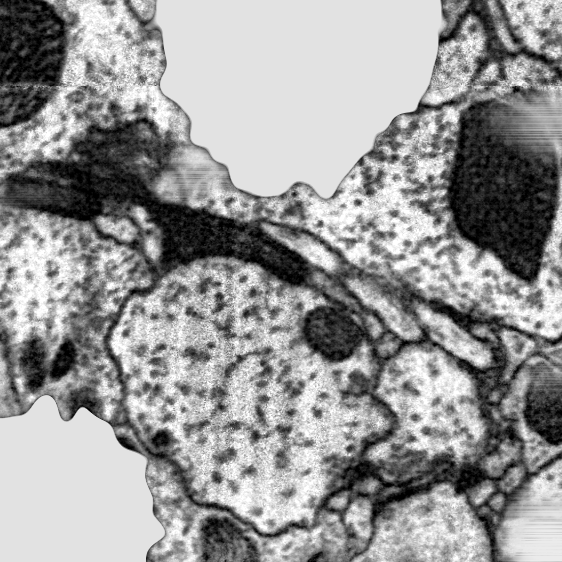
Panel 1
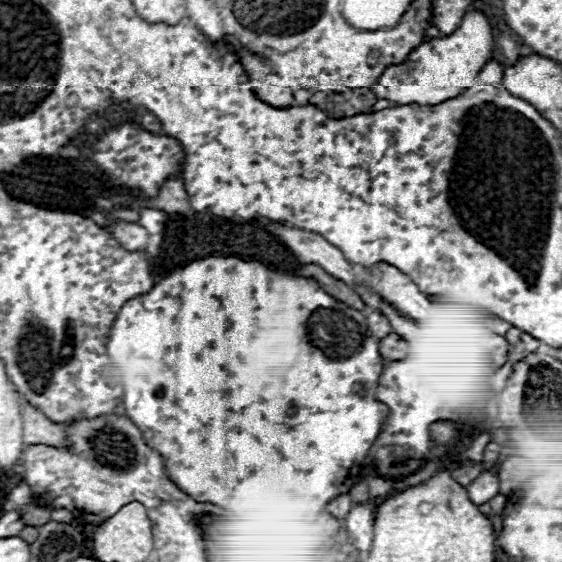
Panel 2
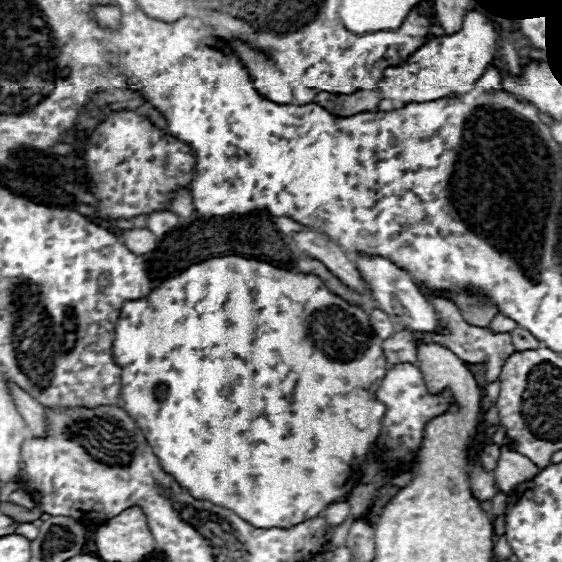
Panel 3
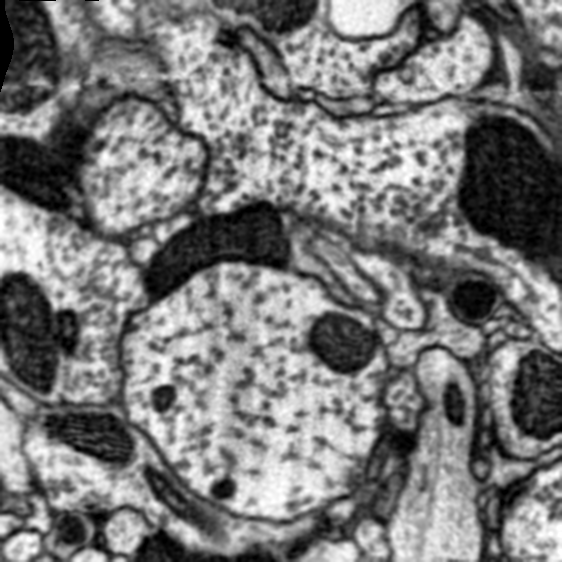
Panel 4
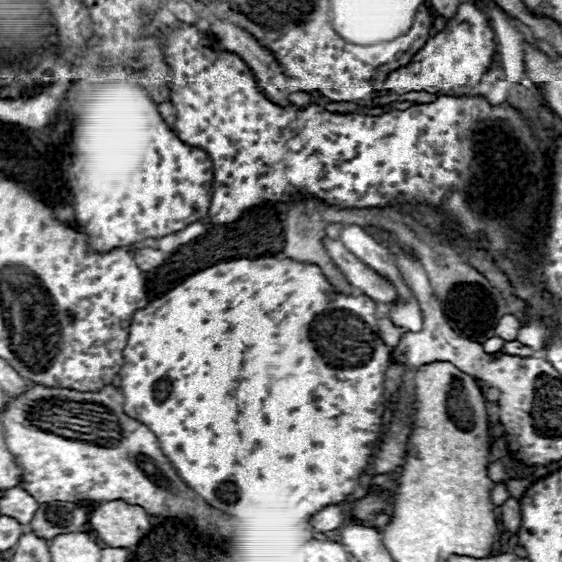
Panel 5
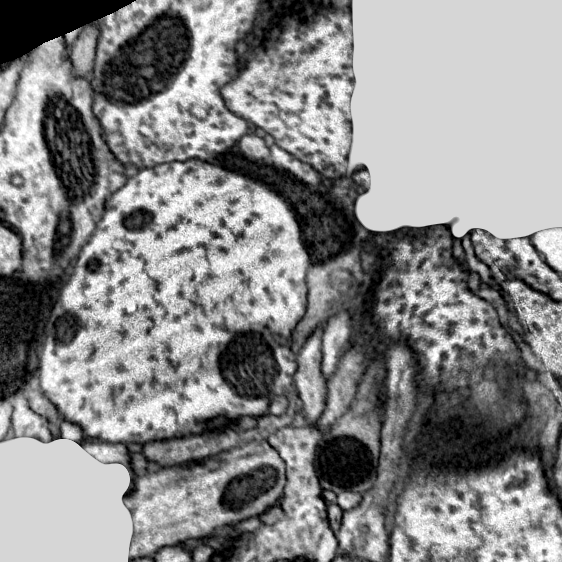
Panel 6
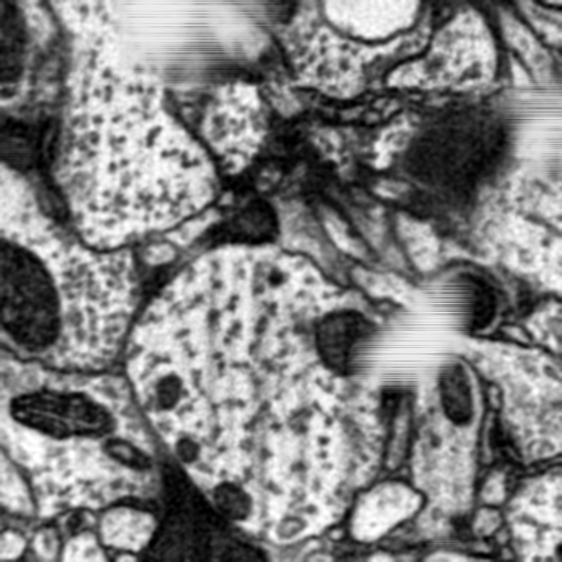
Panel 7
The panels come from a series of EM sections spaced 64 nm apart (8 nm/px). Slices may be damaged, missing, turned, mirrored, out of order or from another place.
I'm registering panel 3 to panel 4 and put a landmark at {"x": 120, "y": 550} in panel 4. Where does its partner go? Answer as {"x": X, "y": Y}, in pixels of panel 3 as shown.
{"x": 119, "y": 555}

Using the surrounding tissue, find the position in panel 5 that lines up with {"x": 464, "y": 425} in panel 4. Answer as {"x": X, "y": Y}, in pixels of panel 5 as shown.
{"x": 473, "y": 432}

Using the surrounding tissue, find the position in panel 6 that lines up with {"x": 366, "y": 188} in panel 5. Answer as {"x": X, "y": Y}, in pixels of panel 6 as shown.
{"x": 389, "y": 324}

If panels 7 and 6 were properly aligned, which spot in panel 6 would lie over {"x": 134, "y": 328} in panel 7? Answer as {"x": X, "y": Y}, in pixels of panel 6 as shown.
{"x": 177, "y": 164}

